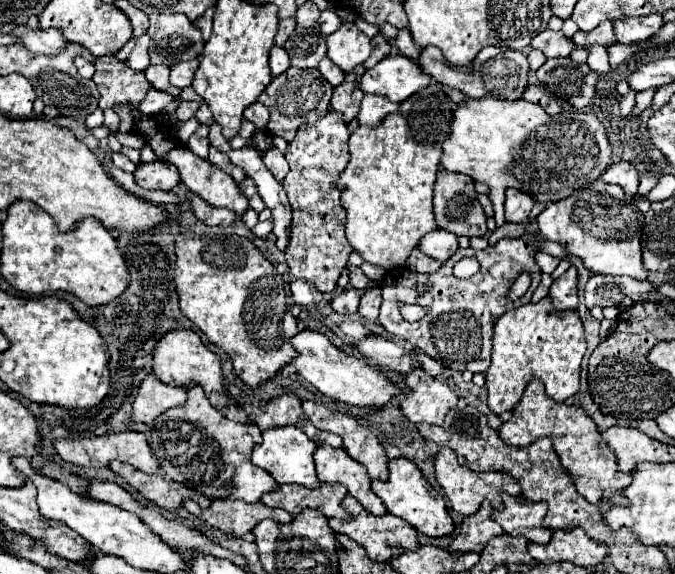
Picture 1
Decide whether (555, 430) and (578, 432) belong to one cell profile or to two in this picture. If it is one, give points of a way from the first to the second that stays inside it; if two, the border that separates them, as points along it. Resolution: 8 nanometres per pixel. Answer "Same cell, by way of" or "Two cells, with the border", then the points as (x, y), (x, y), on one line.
Same cell, by way of (566, 423)

